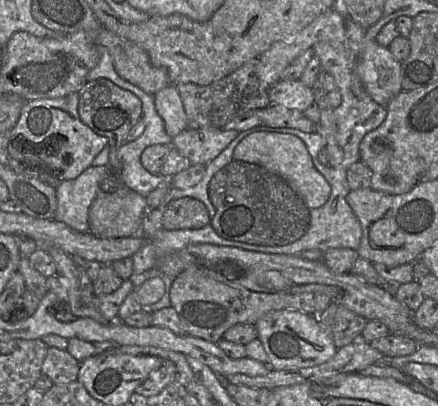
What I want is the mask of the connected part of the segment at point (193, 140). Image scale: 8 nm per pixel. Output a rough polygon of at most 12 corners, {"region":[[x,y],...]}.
{"region":[[186,128],[172,140],[192,165],[215,159],[240,132]]}

